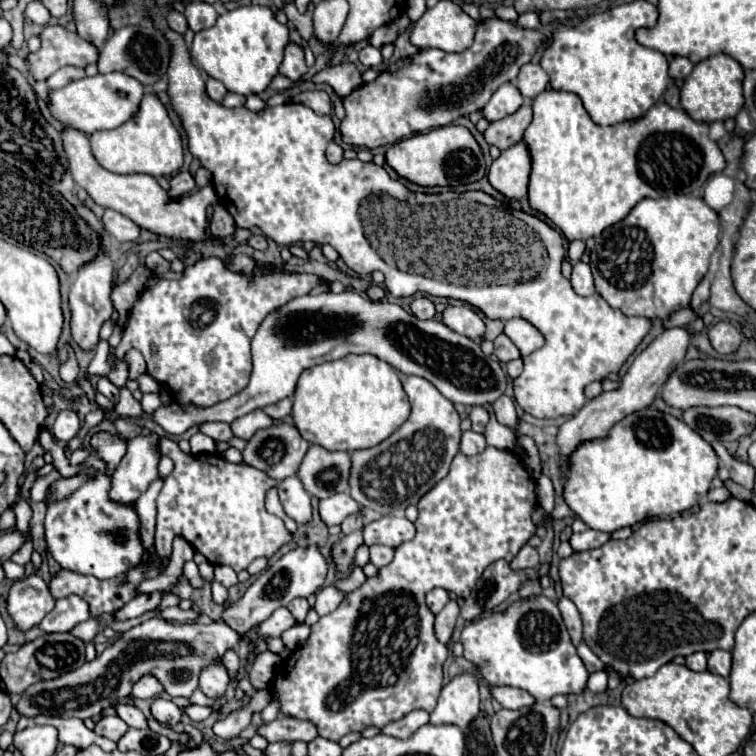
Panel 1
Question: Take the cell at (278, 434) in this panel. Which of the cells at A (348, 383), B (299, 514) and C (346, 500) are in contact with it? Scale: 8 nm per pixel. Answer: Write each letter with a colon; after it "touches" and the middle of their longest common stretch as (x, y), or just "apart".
A: touches (299, 432)
B: touches (287, 477)
C: apart

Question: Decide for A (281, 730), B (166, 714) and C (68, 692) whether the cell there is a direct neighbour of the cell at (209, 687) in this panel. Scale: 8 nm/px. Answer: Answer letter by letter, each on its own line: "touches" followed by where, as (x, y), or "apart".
A: apart
B: apart
C: touches (200, 671)

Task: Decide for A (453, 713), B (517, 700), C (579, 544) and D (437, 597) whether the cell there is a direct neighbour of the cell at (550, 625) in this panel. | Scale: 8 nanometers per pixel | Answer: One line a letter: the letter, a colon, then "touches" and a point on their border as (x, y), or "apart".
A: touches (480, 675)
B: touches (515, 687)
C: apart
D: apart

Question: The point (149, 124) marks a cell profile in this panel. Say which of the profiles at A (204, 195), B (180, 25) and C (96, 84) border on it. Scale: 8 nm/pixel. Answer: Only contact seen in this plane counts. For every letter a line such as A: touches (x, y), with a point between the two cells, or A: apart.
A: touches (114, 171)
B: apart
C: touches (125, 122)

